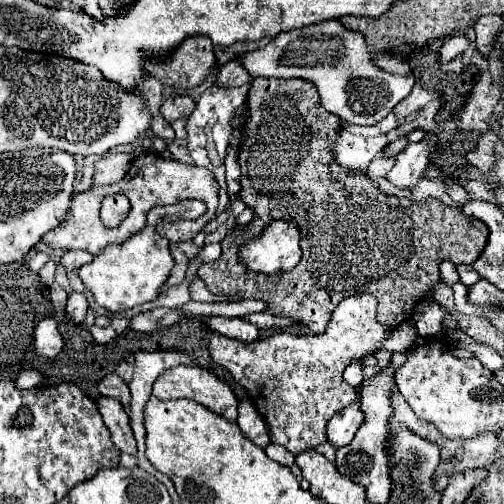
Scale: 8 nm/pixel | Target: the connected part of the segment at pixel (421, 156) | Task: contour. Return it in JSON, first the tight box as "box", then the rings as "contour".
{"box":[388,134,438,188],"contour":[[[426,134],[420,142],[410,142],[396,158],[388,180],[398,188],[414,188],[430,164],[430,156],[438,148],[438,134]]]}

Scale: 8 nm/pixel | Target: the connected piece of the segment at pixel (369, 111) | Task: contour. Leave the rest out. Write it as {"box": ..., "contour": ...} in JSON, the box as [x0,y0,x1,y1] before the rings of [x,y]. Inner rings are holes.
{"box":[242,20,414,124],"contour":[[[330,20],[330,22],[320,22],[320,24],[312,24],[306,28],[298,28],[292,32],[282,32],[280,36],[276,36],[268,46],[254,50],[254,52],[246,52],[242,56],[242,64],[246,66],[246,70],[256,78],[256,76],[274,76],[274,78],[304,78],[316,84],[320,96],[322,96],[322,106],[336,114],[340,120],[348,122],[348,124],[376,124],[380,120],[384,120],[396,104],[400,104],[412,90],[414,86],[414,76],[398,76],[392,72],[382,70],[380,66],[376,66],[376,58],[380,56],[400,56],[400,52],[372,52],[372,48],[368,48],[368,44],[364,44],[364,36],[360,36],[358,32],[348,32],[348,28],[344,28],[344,24],[340,24],[340,20]]]}

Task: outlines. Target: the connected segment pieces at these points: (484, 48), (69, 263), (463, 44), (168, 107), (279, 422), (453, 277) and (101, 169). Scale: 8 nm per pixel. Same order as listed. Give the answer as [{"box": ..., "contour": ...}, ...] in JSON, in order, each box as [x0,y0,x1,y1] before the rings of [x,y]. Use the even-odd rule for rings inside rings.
[{"box":[474,16,502,56],"contour":[[[480,16],[480,20],[476,20],[474,24],[474,32],[476,32],[476,48],[486,56],[492,48],[492,38],[498,34],[502,26],[502,18],[498,16]]]},{"box":[62,250,94,270],"contour":[[[68,250],[62,256],[62,266],[66,270],[78,270],[80,266],[90,264],[92,260],[94,260],[94,256],[90,252],[84,252],[84,250]]]},{"box":[440,34,470,60],"contour":[[[462,34],[462,36],[456,36],[456,38],[450,38],[448,44],[444,44],[444,48],[440,50],[440,58],[444,60],[450,60],[454,56],[458,56],[460,52],[464,52],[470,46],[470,38]]]},{"box":[160,96,196,124],"contour":[[[174,96],[172,100],[166,100],[160,108],[162,116],[172,124],[180,118],[188,118],[188,112],[192,112],[192,108],[196,108],[196,100],[192,98],[184,98],[184,96]]]},{"box":[204,294,390,456],"contour":[[[356,294],[344,298],[336,306],[322,334],[272,334],[270,338],[242,342],[208,330],[204,342],[212,360],[226,368],[234,380],[248,390],[256,410],[268,426],[270,442],[298,456],[326,442],[326,422],[360,398],[358,390],[344,382],[344,368],[354,358],[376,352],[380,340],[388,336],[390,330],[376,320],[376,298],[370,294]]]},{"box":[440,260,458,284],"contour":[[[442,260],[442,262],[440,262],[440,276],[442,276],[442,280],[448,282],[448,284],[456,284],[456,280],[458,280],[458,272],[456,272],[454,264],[448,262],[448,260]]]},{"box":[94,152,132,186],"contour":[[[122,152],[122,154],[106,156],[106,158],[98,160],[94,166],[94,184],[106,186],[106,184],[114,184],[114,182],[122,180],[128,172],[130,160],[132,160],[130,152]]]}]

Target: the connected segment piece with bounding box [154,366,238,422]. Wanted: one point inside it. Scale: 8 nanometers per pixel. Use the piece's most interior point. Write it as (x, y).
(191, 382)

